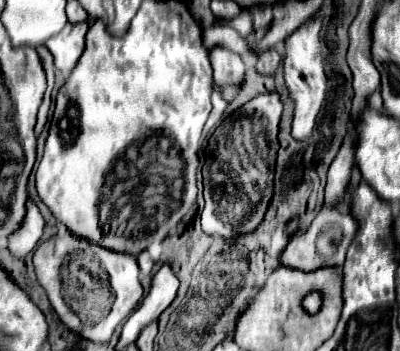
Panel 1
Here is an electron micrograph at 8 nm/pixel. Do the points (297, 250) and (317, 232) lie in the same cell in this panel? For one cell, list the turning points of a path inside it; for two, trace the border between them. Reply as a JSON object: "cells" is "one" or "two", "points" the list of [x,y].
{"cells":"one","points":[[308,242]]}

